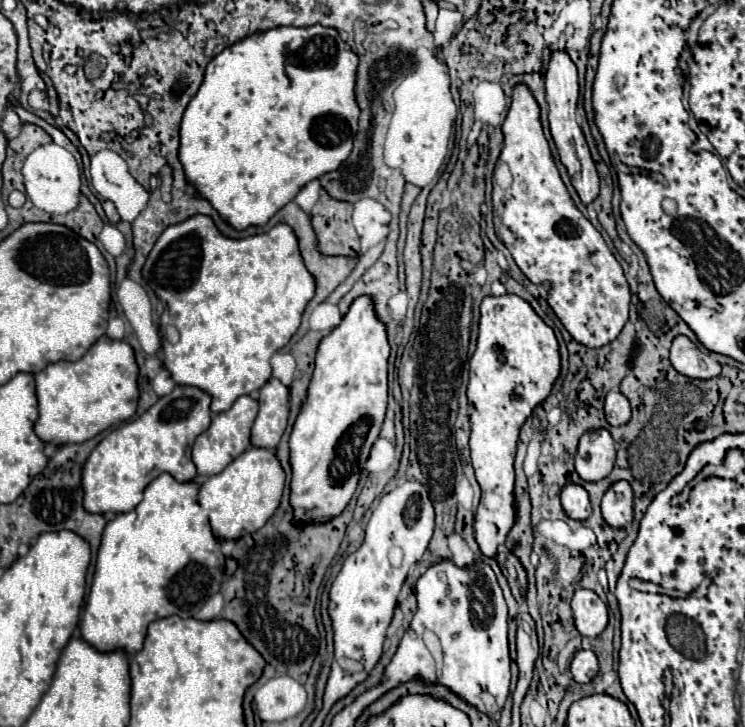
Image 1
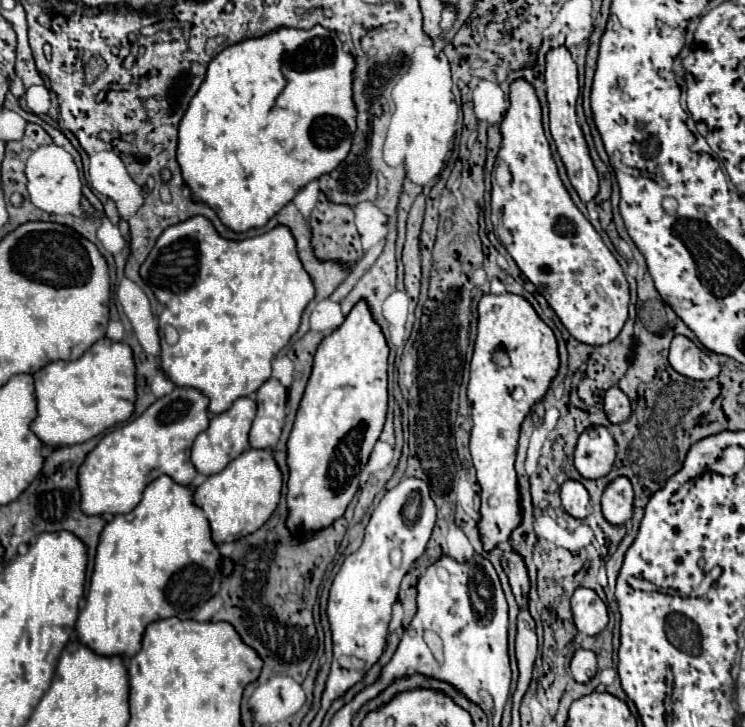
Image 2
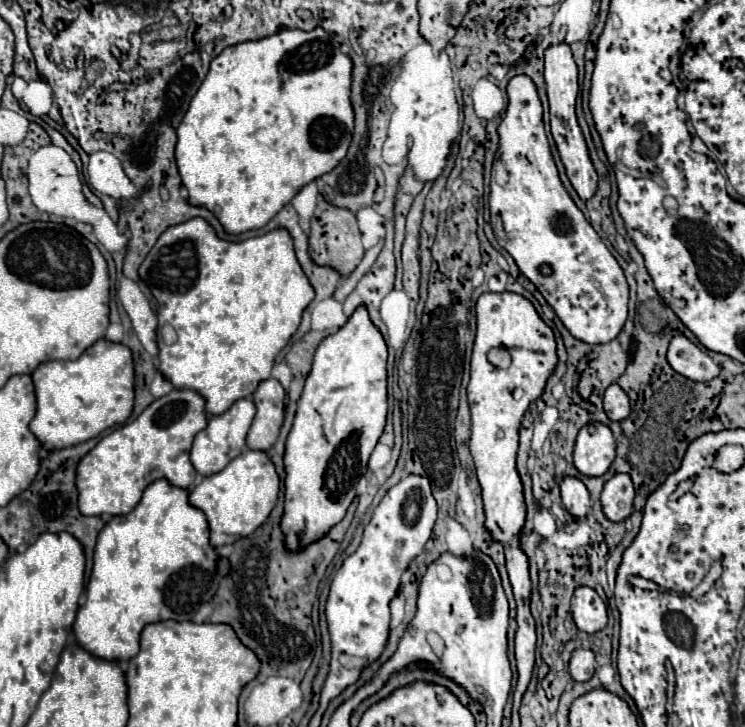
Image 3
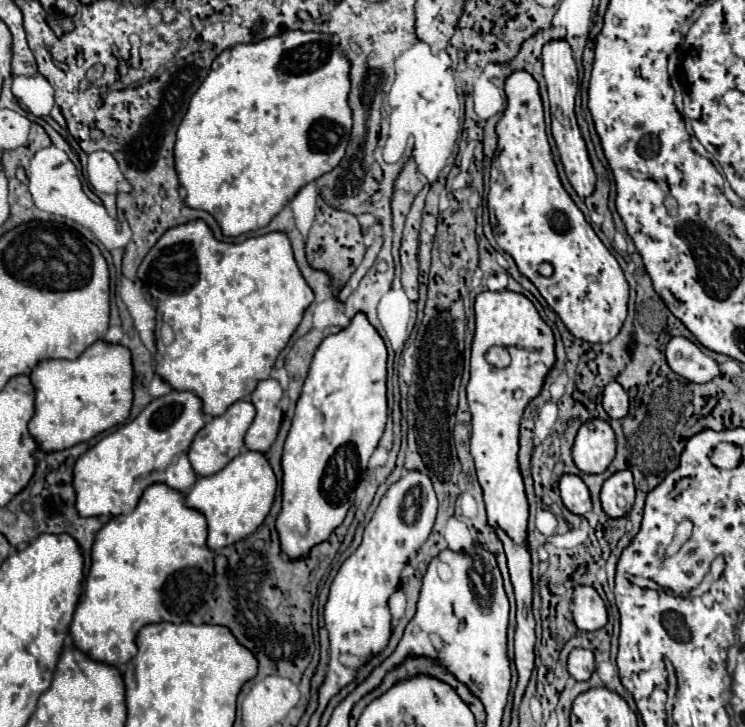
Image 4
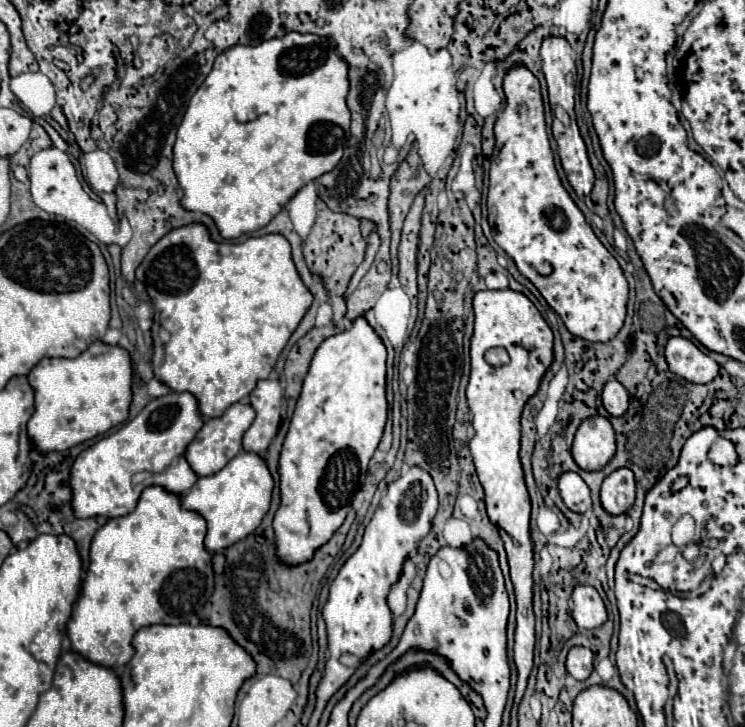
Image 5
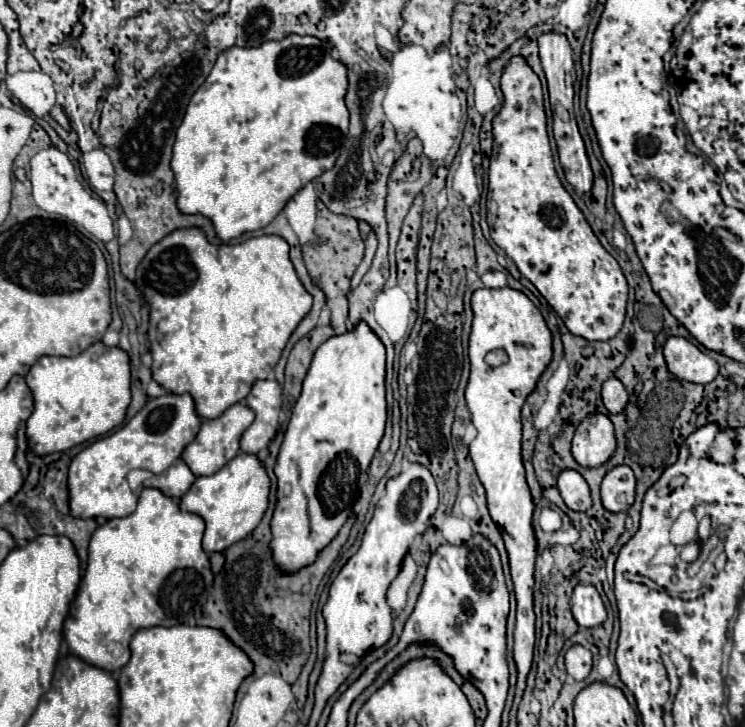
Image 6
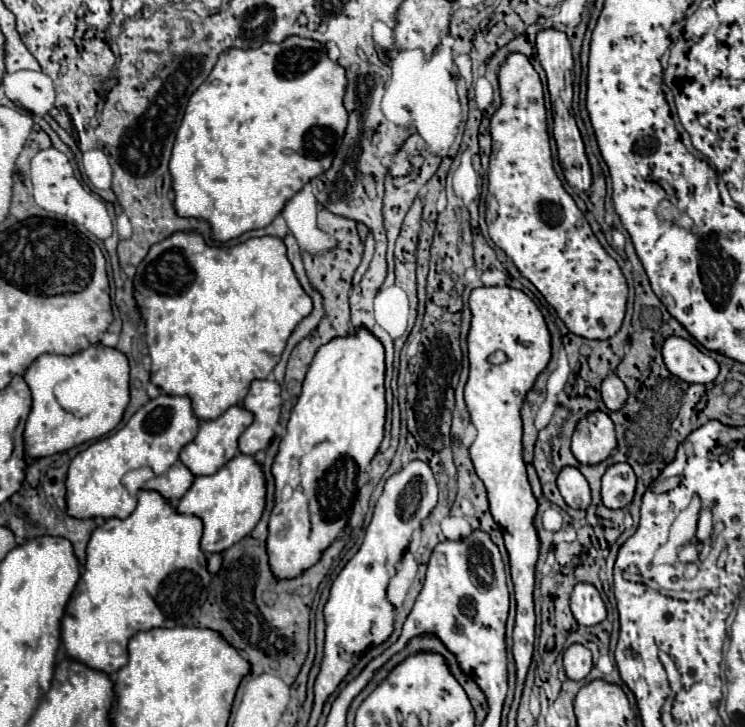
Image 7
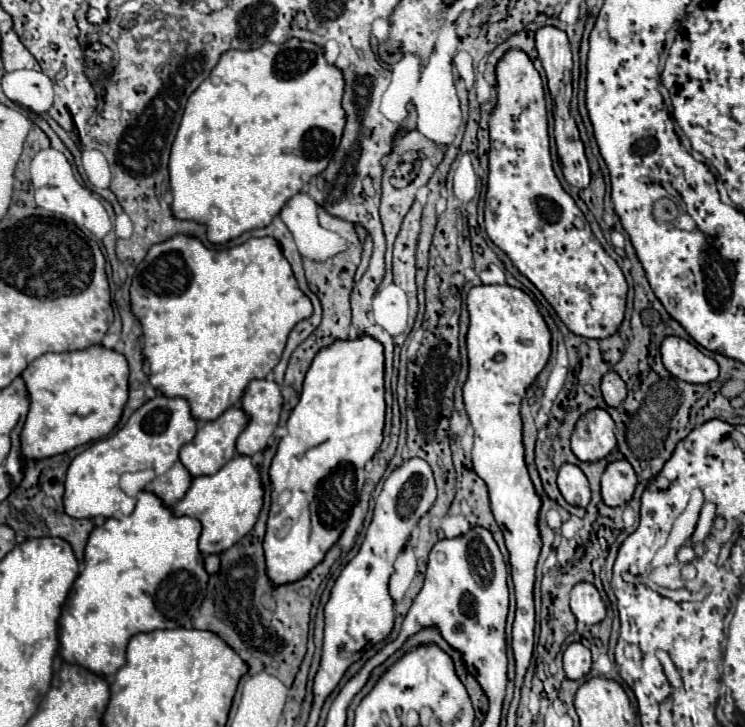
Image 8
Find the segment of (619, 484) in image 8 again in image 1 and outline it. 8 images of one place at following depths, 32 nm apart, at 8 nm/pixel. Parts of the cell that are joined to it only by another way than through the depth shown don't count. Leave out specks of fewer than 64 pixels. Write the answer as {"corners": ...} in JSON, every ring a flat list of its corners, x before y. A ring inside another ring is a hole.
{"corners":[[620,480,602,498,602,516,612,528,626,528,632,522,632,488]]}

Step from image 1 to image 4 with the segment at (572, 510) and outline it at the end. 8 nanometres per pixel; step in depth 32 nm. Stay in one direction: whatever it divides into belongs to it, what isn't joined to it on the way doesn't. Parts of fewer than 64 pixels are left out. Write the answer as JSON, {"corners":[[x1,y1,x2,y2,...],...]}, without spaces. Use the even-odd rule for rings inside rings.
{"corners":[[564,474,560,480,560,494,562,494,562,502,564,506,578,516,584,516,586,512,592,510,592,502,590,502,590,492,586,488,586,484,572,474]]}

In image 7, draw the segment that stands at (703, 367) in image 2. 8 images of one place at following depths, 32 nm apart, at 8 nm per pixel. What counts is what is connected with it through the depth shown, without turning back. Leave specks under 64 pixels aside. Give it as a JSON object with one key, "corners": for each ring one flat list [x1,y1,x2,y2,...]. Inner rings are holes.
{"corners":[[670,336,662,346,662,356,666,368,684,382,708,384,718,376,718,362,684,338]]}

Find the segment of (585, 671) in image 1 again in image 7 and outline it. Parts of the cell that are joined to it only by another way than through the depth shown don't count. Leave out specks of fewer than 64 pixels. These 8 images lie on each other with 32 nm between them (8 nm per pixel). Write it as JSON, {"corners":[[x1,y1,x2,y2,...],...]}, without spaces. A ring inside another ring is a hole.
{"corners":[[572,644,564,652,564,668,566,668,568,678,584,680,592,670,592,654,590,654,590,650,584,648,582,644]]}

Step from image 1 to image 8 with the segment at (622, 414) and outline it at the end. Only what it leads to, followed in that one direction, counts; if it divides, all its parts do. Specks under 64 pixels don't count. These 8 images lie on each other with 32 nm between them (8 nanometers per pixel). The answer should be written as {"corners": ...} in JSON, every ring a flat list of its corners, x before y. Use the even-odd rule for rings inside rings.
{"corners":[[614,370,602,378,602,396,610,408,618,408,626,400,626,384]]}

